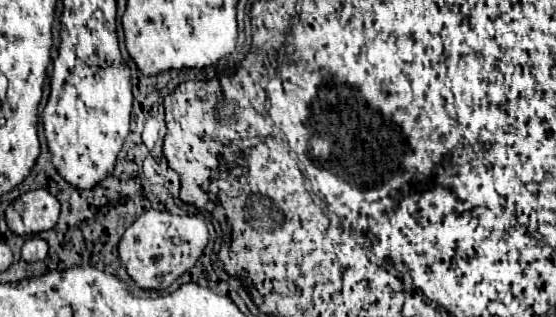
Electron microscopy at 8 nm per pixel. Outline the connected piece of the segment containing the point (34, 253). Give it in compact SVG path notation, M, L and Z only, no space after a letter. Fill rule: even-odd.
M31 236L31 238L27 238L25 244L23 244L21 258L23 258L25 262L37 262L37 260L43 260L43 258L47 256L47 250L49 250L49 246L47 246L47 242L45 242L43 238Z

